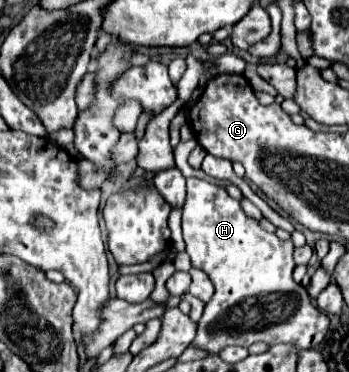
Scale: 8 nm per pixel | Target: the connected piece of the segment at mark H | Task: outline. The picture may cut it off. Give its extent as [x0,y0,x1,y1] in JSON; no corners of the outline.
[182,179,330,353]

